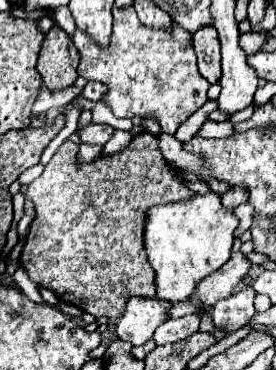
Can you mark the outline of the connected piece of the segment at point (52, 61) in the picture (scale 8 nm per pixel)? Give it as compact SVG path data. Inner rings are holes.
M52 26L42 42L38 58L38 72L44 80L44 86L50 90L64 90L72 86L78 76L78 60L80 54L72 38L58 26Z

